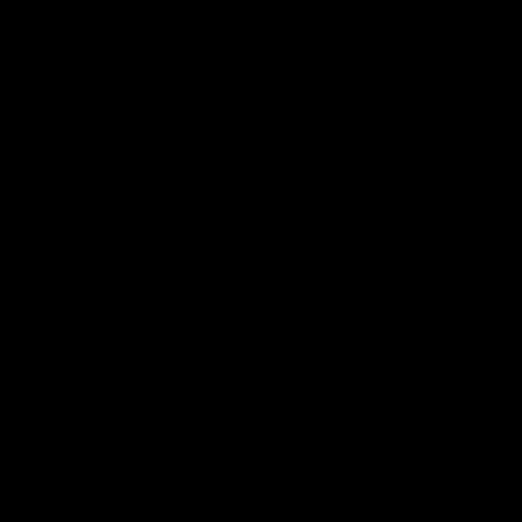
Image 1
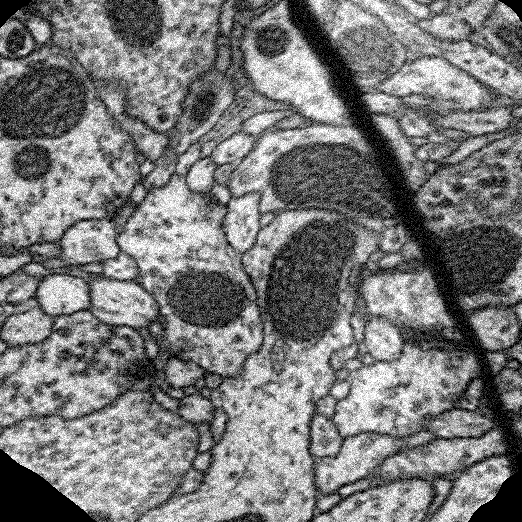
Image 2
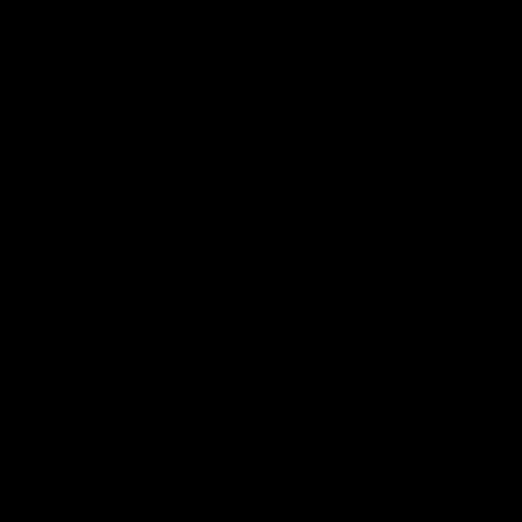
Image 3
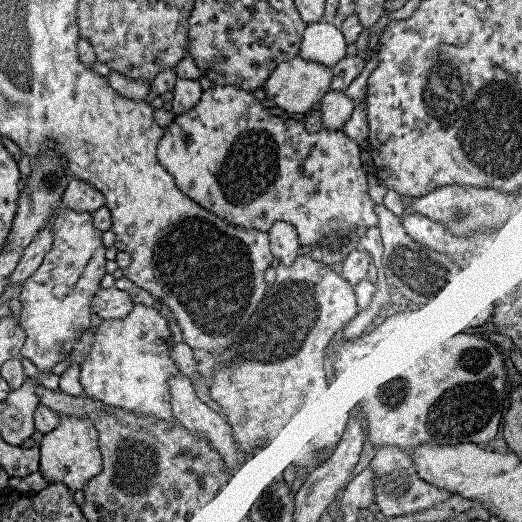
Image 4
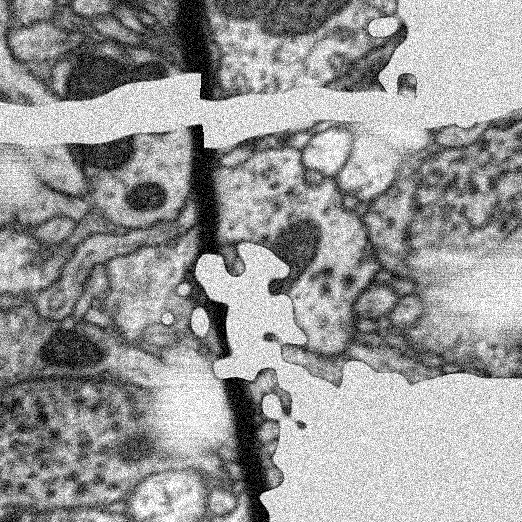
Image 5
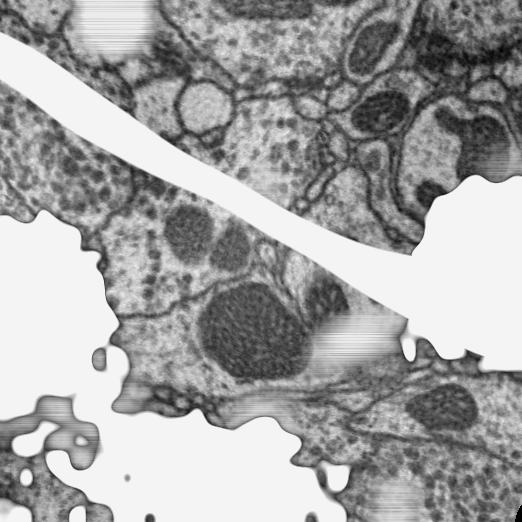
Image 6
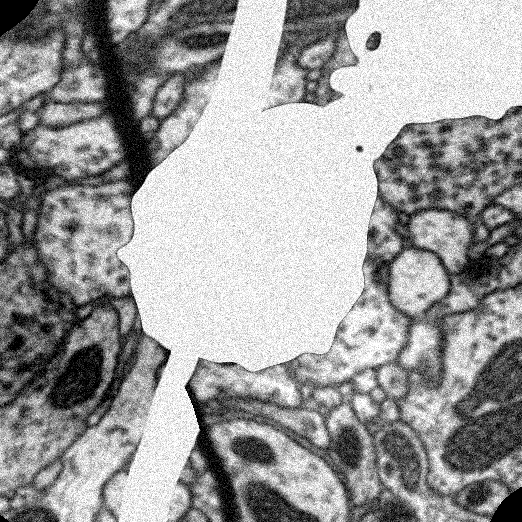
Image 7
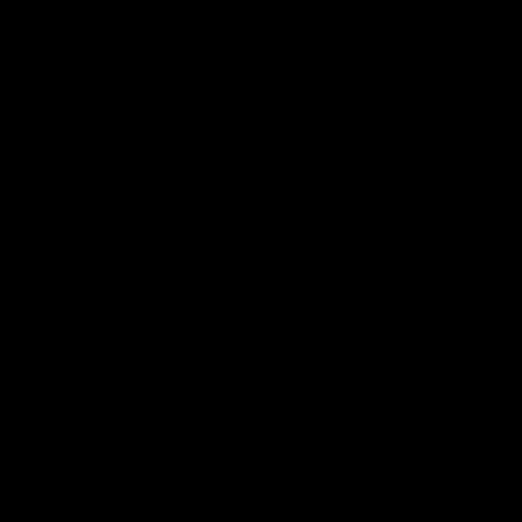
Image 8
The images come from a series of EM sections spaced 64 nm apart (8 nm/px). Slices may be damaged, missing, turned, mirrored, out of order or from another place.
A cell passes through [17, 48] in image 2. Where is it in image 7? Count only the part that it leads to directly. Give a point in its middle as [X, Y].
[487, 498]

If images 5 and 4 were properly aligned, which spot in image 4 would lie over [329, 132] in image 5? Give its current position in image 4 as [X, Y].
[352, 102]

